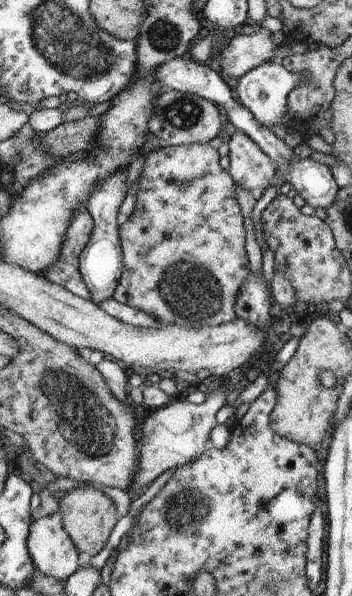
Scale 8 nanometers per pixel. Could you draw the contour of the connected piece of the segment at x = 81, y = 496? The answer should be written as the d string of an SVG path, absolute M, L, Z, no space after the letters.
M80 484L79 488L63 493L58 504L60 505L59 512L64 518L65 529L72 537L73 544L81 553L85 552L91 556L99 554L103 550L105 542L109 540L113 526L117 524L117 508L115 508L113 500L93 486Z

